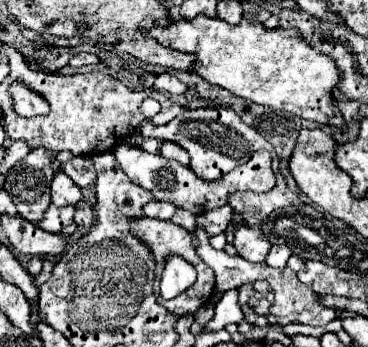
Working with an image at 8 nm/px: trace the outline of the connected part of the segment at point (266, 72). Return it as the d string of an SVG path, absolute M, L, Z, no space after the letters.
M200 16L172 22L172 26L166 28L156 26L156 30L150 30L146 36L152 36L162 46L196 54L196 74L244 100L288 110L318 124L330 124L340 130L346 128L340 110L334 106L334 88L340 80L334 60L314 50L294 28L268 30L258 20L242 20L232 26L220 18Z

